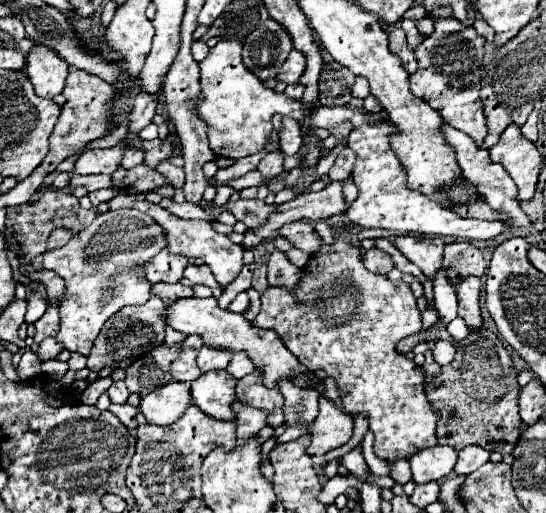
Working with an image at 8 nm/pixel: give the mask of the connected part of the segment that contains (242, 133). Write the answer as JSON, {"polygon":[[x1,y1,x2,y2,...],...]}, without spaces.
{"polygon":[[221,39,209,55,199,63,201,69,201,101,197,113,205,119,209,131,209,145,211,151,217,157,229,157,229,159,241,159,249,157,253,153,259,153,265,149,269,143,273,125,271,117,275,113,283,117,293,117,301,125,311,125,311,127,325,127,325,129,335,129,349,121,355,127,369,123,375,115,367,113,365,109,355,109,347,105,339,107,325,107,325,105,315,105,307,109,299,99,291,99,285,93,277,93,271,87,267,87,261,79,253,77,253,73,243,65,241,59,241,49,243,43,235,39]]}

